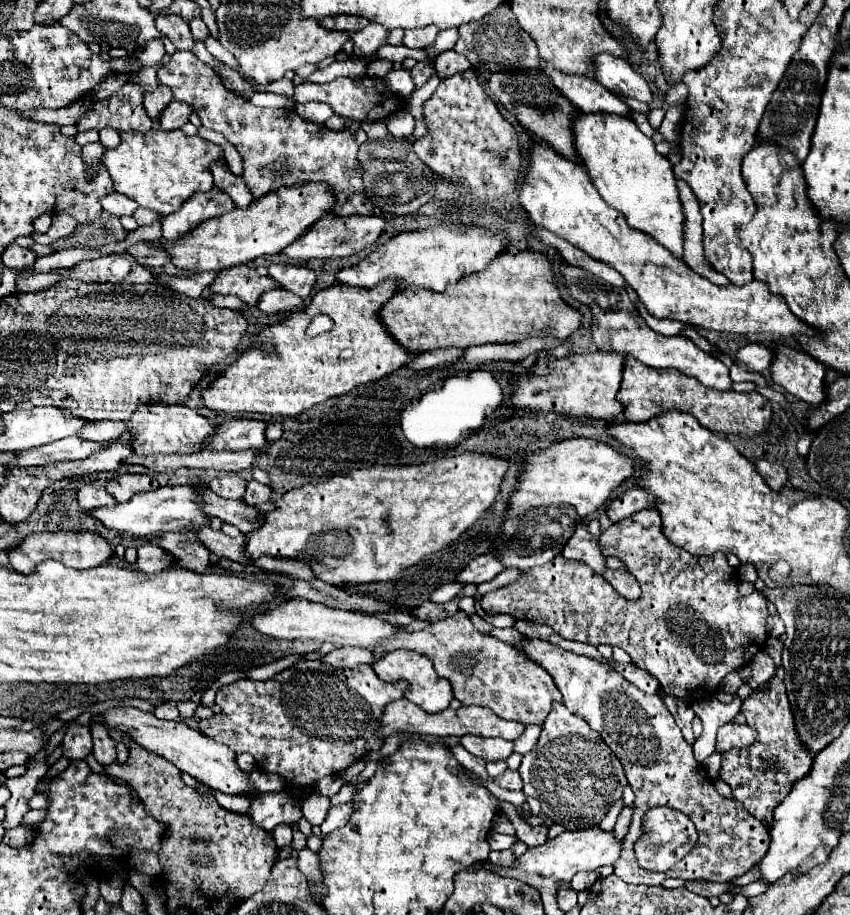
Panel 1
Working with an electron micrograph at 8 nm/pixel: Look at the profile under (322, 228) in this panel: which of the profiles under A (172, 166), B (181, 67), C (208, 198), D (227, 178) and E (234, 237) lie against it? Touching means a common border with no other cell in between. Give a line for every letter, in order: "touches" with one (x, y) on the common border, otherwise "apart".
A: apart
B: touches (351, 214)
C: apart
D: apart
E: touches (305, 232)

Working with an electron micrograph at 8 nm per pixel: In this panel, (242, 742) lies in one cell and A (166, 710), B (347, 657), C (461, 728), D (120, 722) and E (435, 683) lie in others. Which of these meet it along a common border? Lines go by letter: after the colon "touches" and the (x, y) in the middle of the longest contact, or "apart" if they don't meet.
A: apart
B: touches (344, 667)
C: touches (385, 706)
D: touches (218, 741)
E: touches (391, 681)

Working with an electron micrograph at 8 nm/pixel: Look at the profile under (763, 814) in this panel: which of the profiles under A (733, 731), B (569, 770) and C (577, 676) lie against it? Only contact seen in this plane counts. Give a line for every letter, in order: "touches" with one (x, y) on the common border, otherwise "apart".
A: touches (750, 745)
B: apart
C: touches (750, 813)

